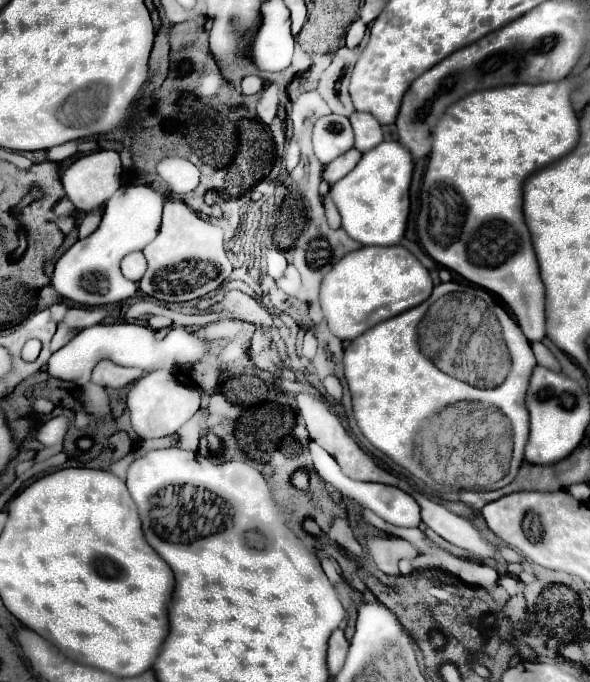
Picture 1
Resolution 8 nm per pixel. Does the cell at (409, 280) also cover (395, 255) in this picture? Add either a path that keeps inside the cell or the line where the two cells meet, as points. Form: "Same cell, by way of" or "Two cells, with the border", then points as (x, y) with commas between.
Same cell, by way of (397, 279)

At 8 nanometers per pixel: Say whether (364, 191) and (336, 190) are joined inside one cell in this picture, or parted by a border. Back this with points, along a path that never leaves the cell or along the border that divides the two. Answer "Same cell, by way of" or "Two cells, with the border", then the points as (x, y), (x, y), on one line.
Same cell, by way of (350, 189)

